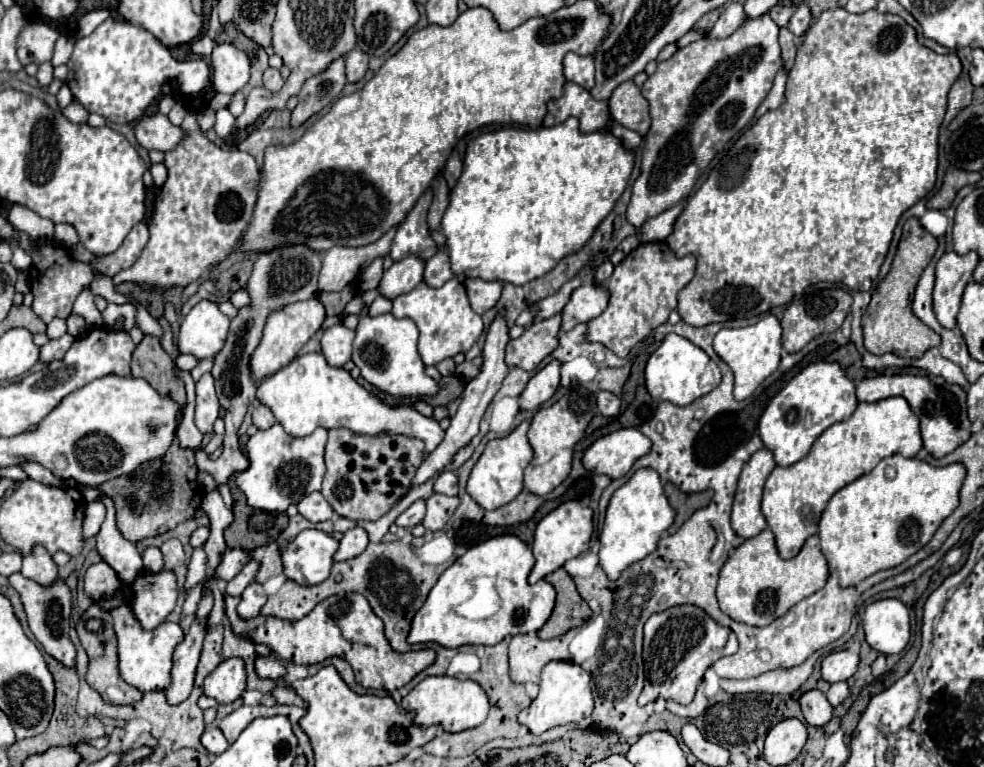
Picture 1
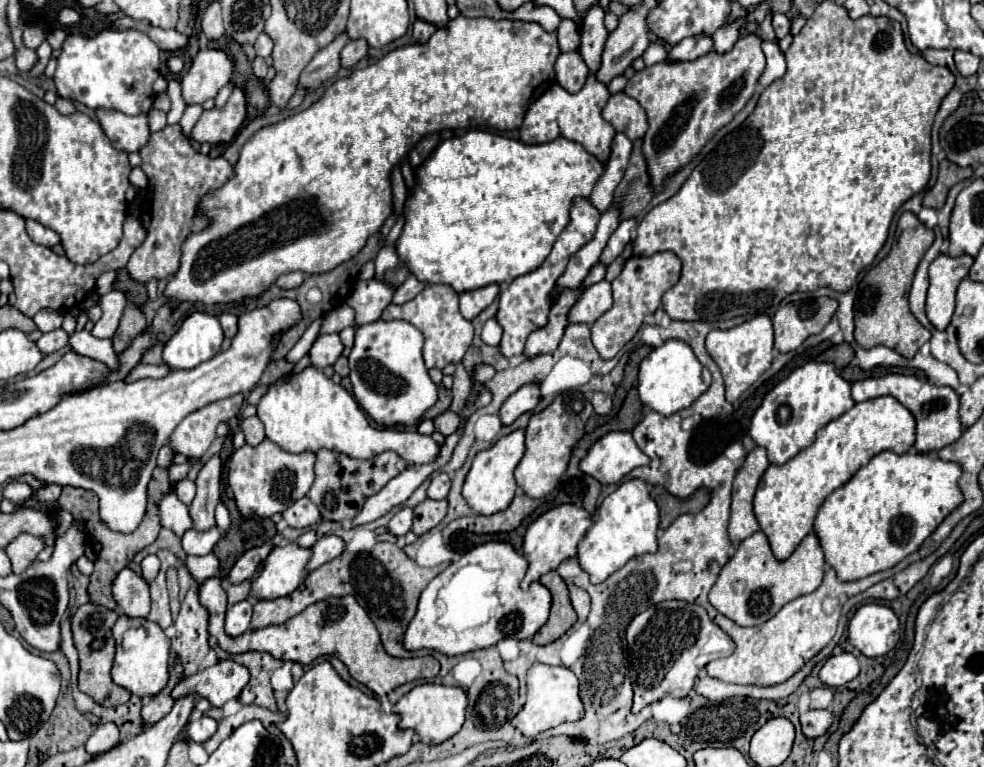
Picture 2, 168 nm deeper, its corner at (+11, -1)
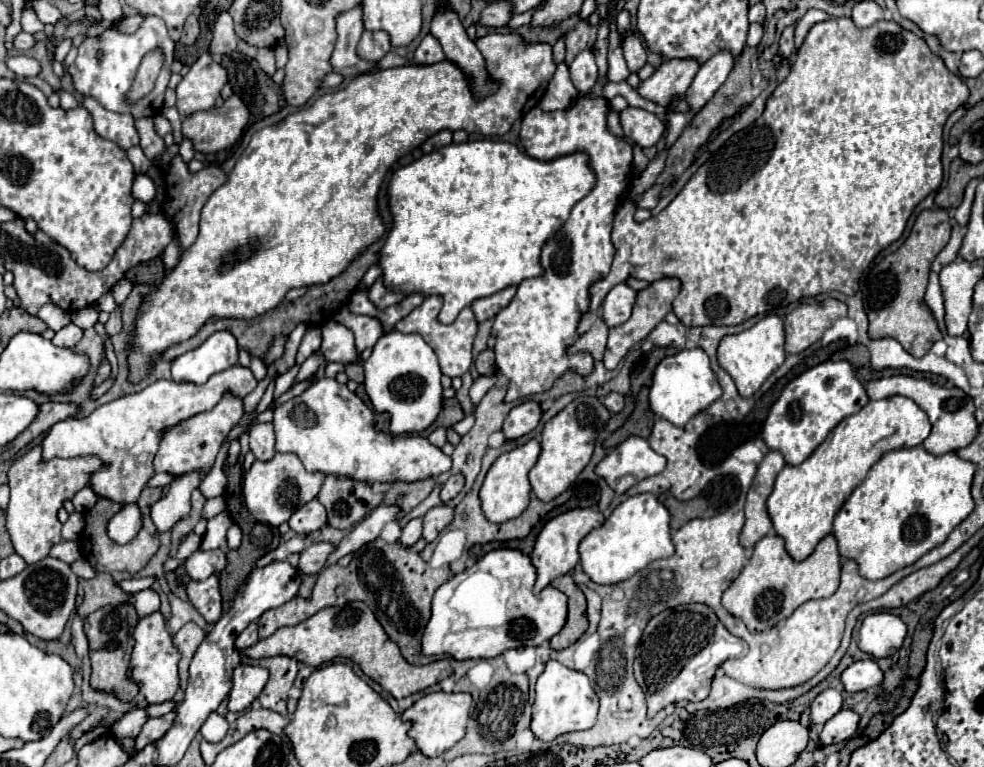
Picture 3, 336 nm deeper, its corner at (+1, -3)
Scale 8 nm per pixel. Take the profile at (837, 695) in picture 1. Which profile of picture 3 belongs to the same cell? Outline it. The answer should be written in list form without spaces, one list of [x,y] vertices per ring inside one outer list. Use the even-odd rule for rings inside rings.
[[[825,689],[811,703],[811,721],[815,725],[823,725],[841,709],[841,693],[837,689]]]

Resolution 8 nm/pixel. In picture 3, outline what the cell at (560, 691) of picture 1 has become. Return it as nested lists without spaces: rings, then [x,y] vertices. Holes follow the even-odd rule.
[[[549,661],[545,671],[537,679],[537,697],[533,703],[533,721],[531,731],[541,741],[553,741],[555,737],[569,731],[583,731],[595,725],[599,699],[591,689],[591,681],[585,673],[563,667],[559,661]]]

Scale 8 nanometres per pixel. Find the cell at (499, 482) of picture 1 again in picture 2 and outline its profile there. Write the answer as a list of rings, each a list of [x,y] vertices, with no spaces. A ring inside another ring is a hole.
[[[517,429],[517,431],[501,437],[493,447],[479,451],[475,455],[471,471],[463,485],[463,497],[465,497],[467,505],[473,509],[473,513],[493,515],[493,513],[499,513],[509,507],[509,503],[515,497],[515,489],[517,489],[513,471],[515,471],[517,463],[523,459],[523,453],[525,453],[525,433],[521,429]]]

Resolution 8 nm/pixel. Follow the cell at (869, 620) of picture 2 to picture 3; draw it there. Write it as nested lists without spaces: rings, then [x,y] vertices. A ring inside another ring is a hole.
[[[881,611],[863,619],[859,629],[859,649],[871,657],[887,657],[903,645],[907,625],[901,617]]]

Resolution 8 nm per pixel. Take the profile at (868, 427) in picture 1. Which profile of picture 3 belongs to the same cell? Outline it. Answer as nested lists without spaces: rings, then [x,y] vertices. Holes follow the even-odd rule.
[[[893,395],[887,399],[879,399],[879,401],[869,401],[859,413],[845,417],[827,435],[827,439],[813,451],[813,455],[807,461],[803,461],[801,465],[785,465],[775,479],[773,493],[767,499],[767,511],[773,521],[775,533],[779,537],[783,537],[783,541],[785,541],[787,553],[795,561],[803,561],[805,557],[809,557],[813,553],[813,549],[817,547],[817,543],[825,535],[831,533],[835,513],[841,509],[841,505],[851,495],[851,491],[865,479],[865,475],[873,467],[873,463],[877,463],[885,453],[893,451],[893,449],[921,445],[929,437],[929,431],[931,431],[931,423],[929,423],[925,411],[919,409],[919,405],[915,405],[909,397]]]

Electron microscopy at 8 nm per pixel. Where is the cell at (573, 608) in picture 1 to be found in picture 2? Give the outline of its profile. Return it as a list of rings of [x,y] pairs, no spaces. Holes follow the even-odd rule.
[[[549,571],[539,581],[551,591],[551,595],[553,595],[553,607],[551,607],[549,621],[537,631],[537,635],[533,637],[533,643],[537,643],[537,645],[549,645],[555,639],[559,639],[577,621],[577,613],[571,607],[567,585],[563,583],[563,579],[559,577],[557,571]]]

